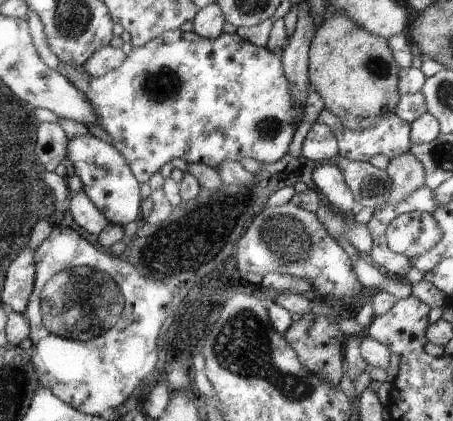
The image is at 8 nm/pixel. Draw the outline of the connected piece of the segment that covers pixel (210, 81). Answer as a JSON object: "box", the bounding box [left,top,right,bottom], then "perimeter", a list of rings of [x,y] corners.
{"box":[56,30,303,184],"perimeter":[[[180,30],[163,32],[141,47],[133,46],[127,54],[126,60],[118,68],[107,72],[104,76],[90,76],[83,66],[78,67],[61,61],[59,69],[56,71],[60,71],[79,91],[83,92],[83,95],[88,97],[98,113],[99,124],[112,136],[112,144],[118,149],[118,152],[122,153],[134,176],[141,184],[148,181],[155,172],[158,172],[167,162],[171,162],[173,158],[180,158],[187,163],[204,163],[216,170],[223,160],[230,159],[239,162],[245,156],[255,158],[261,164],[276,162],[289,152],[294,131],[303,117],[303,109],[296,109],[294,106],[293,98],[289,93],[289,82],[284,76],[283,64],[279,57],[267,48],[242,40],[238,33],[231,35],[222,33],[218,38],[207,39],[194,32],[181,32]]]}

